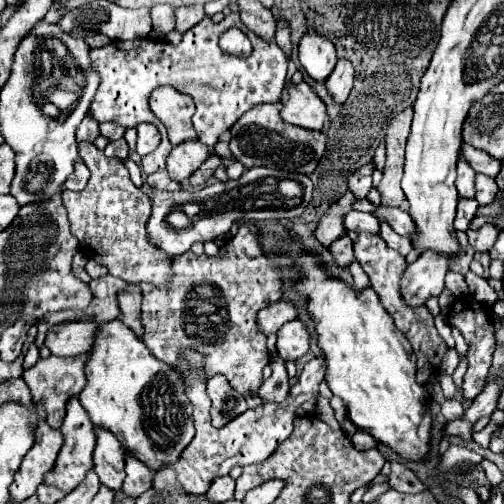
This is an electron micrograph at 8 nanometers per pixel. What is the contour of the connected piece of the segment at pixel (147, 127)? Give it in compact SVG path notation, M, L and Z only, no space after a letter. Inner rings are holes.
M140 123L140 125L136 127L136 131L138 131L136 151L138 151L140 157L142 157L142 155L148 155L150 151L154 151L154 149L158 147L158 143L160 143L160 133L158 133L158 129L156 129L154 125L150 125L150 123Z

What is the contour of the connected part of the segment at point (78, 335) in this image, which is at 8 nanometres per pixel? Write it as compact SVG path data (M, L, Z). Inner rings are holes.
M66 321L48 331L44 345L56 357L76 357L92 349L96 331L98 323L94 321Z

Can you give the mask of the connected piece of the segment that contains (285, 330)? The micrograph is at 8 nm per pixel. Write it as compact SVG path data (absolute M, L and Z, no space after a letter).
M300 319L288 321L278 329L278 355L284 361L296 361L310 349L310 333Z

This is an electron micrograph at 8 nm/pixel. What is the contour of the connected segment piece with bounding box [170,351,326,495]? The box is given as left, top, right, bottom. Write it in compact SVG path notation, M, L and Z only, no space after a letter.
M186 351L184 355L188 359L190 365L190 373L180 377L186 383L186 393L190 397L190 401L194 403L194 423L196 423L196 435L192 439L192 443L188 445L188 449L184 449L180 461L172 463L170 467L178 471L180 483L184 485L184 489L192 495L202 495L210 489L212 481L228 475L230 469L234 465L252 465L252 463L262 463L264 459L268 459L276 447L290 437L292 433L292 423L296 419L296 409L312 399L318 397L318 385L324 381L326 375L326 361L324 357L314 357L304 365L304 371L300 373L300 383L296 381L296 385L290 389L290 395L284 403L278 405L260 405L252 411L242 413L240 417L236 417L234 421L230 421L228 425L224 425L224 429L216 429L210 423L210 415L208 415L208 395L206 395L206 381L204 381L204 371L202 371L202 355L194 353L194 351Z

